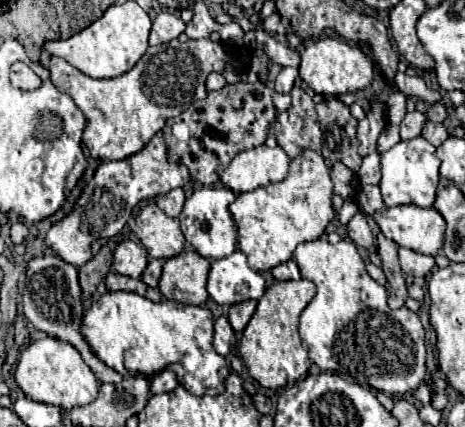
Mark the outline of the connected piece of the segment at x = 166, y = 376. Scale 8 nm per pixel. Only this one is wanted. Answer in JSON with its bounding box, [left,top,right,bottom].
[150,370,178,394]

